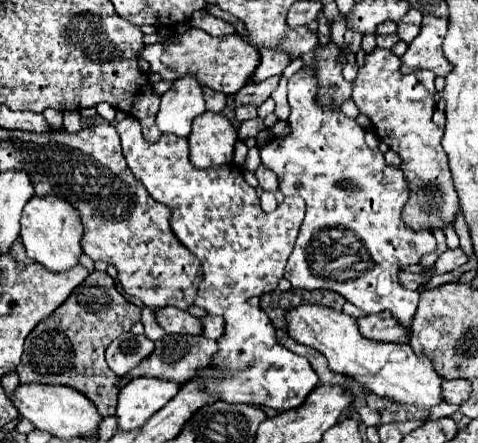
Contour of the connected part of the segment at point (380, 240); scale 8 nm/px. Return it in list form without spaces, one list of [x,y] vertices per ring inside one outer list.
[[[307,65],[289,77],[287,87],[291,105],[291,133],[287,137],[275,137],[261,149],[261,161],[277,175],[279,191],[283,195],[299,195],[307,203],[307,215],[303,219],[295,249],[287,259],[283,277],[295,289],[337,291],[365,313],[391,311],[391,315],[401,325],[409,327],[417,311],[419,293],[405,289],[397,275],[405,265],[415,265],[425,253],[435,251],[435,237],[429,229],[413,231],[401,219],[403,207],[409,201],[409,185],[403,177],[403,171],[389,167],[379,149],[369,149],[365,145],[365,131],[355,119],[345,117],[339,109],[325,109],[317,103],[319,85],[313,65]]]

